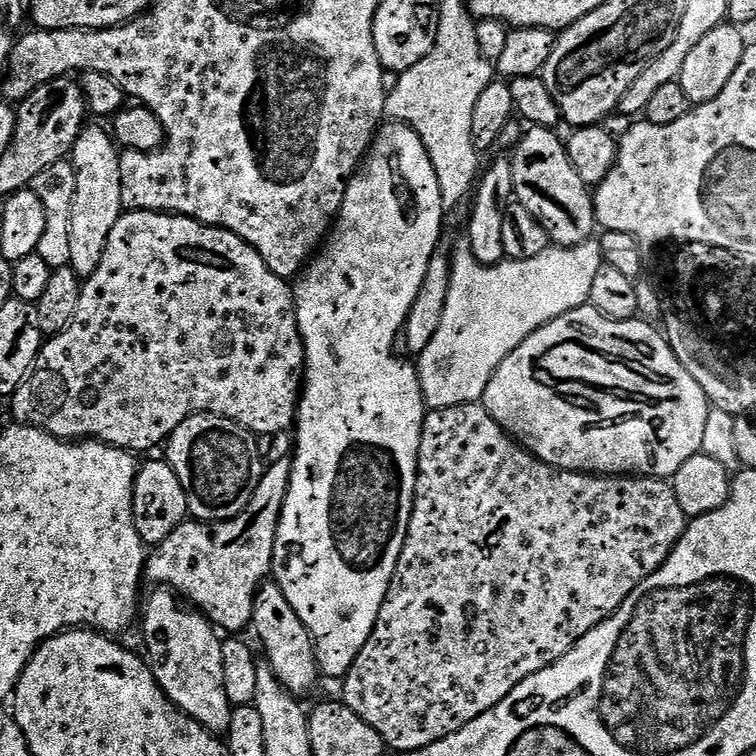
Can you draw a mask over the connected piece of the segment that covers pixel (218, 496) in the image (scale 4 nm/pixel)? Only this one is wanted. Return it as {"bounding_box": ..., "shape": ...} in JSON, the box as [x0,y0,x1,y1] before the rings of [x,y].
{"bounding_box":[166,416,266,521],"shape":[[[191,416],[172,431],[166,441],[166,459],[178,474],[178,482],[182,482],[188,499],[188,516],[193,521],[229,520],[244,510],[266,471],[256,443],[253,433],[221,416]]]}

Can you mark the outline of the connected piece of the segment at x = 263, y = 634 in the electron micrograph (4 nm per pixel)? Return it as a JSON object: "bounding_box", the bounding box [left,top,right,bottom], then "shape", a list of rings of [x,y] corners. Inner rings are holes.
{"bounding_box":[251,582,317,690],"shape":[[[268,582],[256,594],[256,605],[252,611],[251,627],[256,628],[256,636],[264,643],[268,655],[267,667],[272,669],[276,679],[289,690],[297,690],[312,680],[312,668],[317,667],[314,641],[308,635],[306,626],[294,614],[294,606],[286,602],[286,594],[274,582]]]}

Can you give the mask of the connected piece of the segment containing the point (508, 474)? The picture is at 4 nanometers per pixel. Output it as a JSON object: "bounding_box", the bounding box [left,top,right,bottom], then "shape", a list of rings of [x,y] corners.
{"bounding_box":[342,403,686,754],"shape":[[[483,403],[437,408],[429,411],[423,421],[420,465],[416,471],[416,501],[412,507],[406,542],[402,546],[402,554],[398,558],[398,566],[380,607],[374,630],[342,680],[344,705],[354,710],[358,718],[374,726],[374,730],[378,730],[391,751],[393,748],[396,752],[408,754],[429,748],[434,742],[462,730],[462,726],[474,722],[474,718],[498,706],[498,702],[502,702],[502,698],[506,698],[506,694],[510,694],[514,686],[538,674],[538,670],[549,668],[551,664],[561,660],[582,636],[620,607],[622,593],[625,591],[624,580],[635,581],[645,575],[644,555],[654,551],[659,545],[664,550],[669,549],[680,540],[683,532],[681,525],[686,520],[675,494],[663,479],[598,476],[586,472],[562,472],[559,468],[552,468],[537,460],[527,448],[517,444],[485,410]]]}

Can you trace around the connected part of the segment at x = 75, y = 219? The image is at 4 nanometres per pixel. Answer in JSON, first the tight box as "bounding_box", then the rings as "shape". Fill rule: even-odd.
{"bounding_box":[70,128,122,278],"shape":[[[104,128],[79,129],[76,144],[70,153],[70,163],[76,170],[76,193],[70,218],[71,267],[81,278],[91,276],[104,253],[110,230],[122,215],[122,182],[120,181],[120,158],[122,152],[113,139],[113,133]]]}

